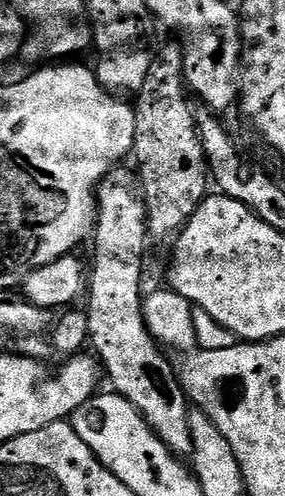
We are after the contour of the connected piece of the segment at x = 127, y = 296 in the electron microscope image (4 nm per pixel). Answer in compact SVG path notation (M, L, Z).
M120 166L115 168L107 177L103 180L102 184L97 189L97 219L95 222L95 234L93 237L93 244L96 244L95 248L95 272L93 268L93 275L89 280L89 297L91 301L85 305L85 311L87 314L87 321L89 322L89 330L87 331L89 337L90 347L93 349L94 355L97 357L102 371L111 379L113 392L116 396L123 396L132 404L138 412L145 418L145 422L155 433L157 438L161 438L161 442L165 444L167 449L173 453L174 456L180 458L187 458L194 453L195 447L193 446L193 434L189 430L189 418L191 417L192 409L189 407L189 401L185 393L183 393L183 387L179 385L179 378L177 375L177 368L174 363L170 364L167 361L168 353L164 351L162 347L153 339L151 331L147 328L147 323L143 317L143 301L145 299L145 293L143 293L143 255L147 252L147 240L149 241L149 233L147 231L147 208L143 204L143 193L139 187L139 182L134 171L131 172L127 169L127 166Z

